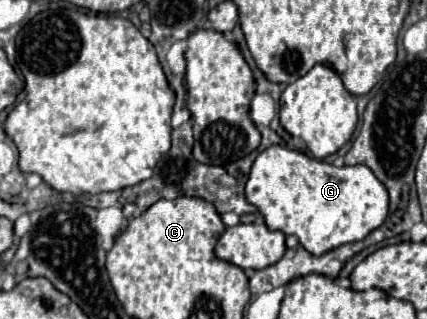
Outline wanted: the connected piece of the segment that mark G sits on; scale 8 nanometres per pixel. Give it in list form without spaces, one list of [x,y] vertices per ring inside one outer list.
[[[269,146],[255,158],[245,186],[245,194],[247,200],[259,208],[269,230],[279,230],[283,234],[299,236],[301,246],[315,256],[321,256],[347,242],[363,240],[371,230],[379,228],[385,222],[389,212],[387,188],[377,180],[373,170],[367,168],[365,164],[337,168],[329,162],[309,158],[307,154],[285,146]]]

